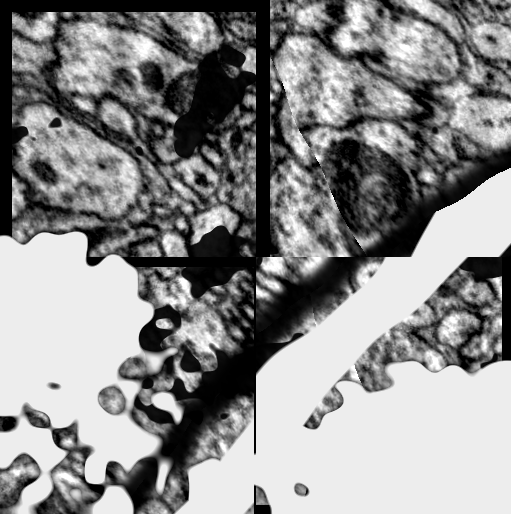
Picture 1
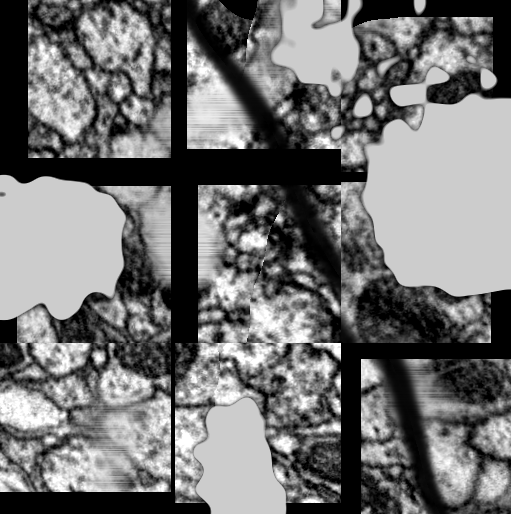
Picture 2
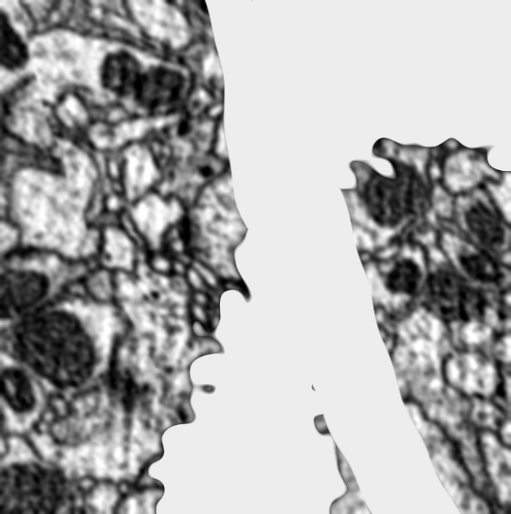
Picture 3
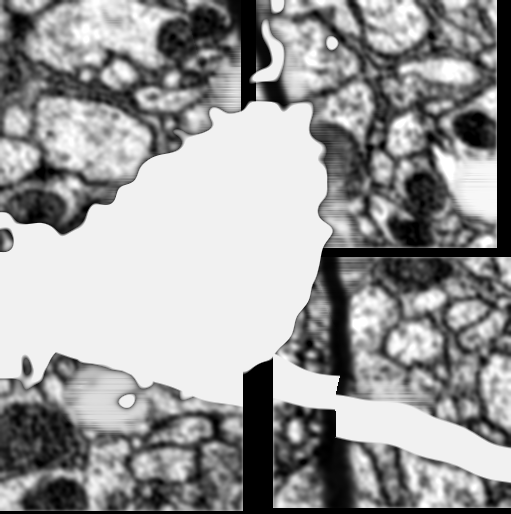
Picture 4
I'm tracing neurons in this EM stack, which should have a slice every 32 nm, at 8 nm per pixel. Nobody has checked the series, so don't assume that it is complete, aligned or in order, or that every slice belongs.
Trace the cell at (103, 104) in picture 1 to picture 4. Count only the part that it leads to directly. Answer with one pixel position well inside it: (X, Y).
(119, 76)

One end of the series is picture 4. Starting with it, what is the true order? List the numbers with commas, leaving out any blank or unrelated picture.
4, 3, 2, 1

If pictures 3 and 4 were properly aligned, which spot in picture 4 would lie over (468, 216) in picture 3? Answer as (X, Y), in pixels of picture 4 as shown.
(410, 184)

